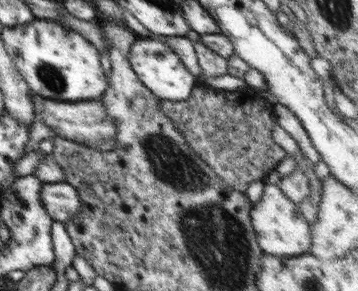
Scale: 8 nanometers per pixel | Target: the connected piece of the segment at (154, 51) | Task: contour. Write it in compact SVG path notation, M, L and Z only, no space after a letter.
M138 37L130 48L129 61L138 79L151 94L154 94L156 99L179 102L191 98L194 86L197 84L197 77L184 66L178 54L164 41L150 39L150 37Z

